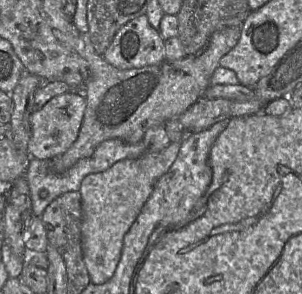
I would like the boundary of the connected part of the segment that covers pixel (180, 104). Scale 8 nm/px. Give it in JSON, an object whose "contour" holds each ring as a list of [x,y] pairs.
{"contour":[[[227,27],[214,32],[206,48],[198,55],[121,70],[109,64],[95,50],[89,33],[81,33],[77,52],[88,63],[85,85],[87,106],[76,141],[67,151],[50,160],[51,170],[65,172],[79,160],[91,157],[97,146],[105,140],[117,138],[129,144],[139,143],[149,128],[179,118],[203,97],[220,59],[238,43],[240,35],[241,27]]]}

